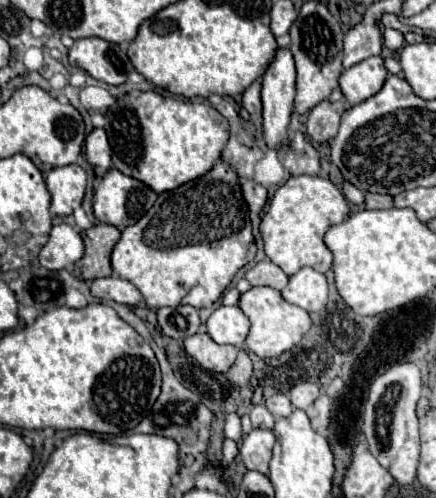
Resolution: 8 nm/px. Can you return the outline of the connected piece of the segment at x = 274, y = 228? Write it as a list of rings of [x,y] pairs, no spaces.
[[[290,178],[276,190],[274,198],[268,202],[268,212],[264,214],[260,224],[266,256],[288,276],[296,274],[304,266],[310,266],[318,272],[328,272],[332,268],[332,252],[324,244],[324,234],[328,232],[328,228],[344,222],[344,218],[348,218],[348,212],[350,208],[344,194],[328,178]]]

